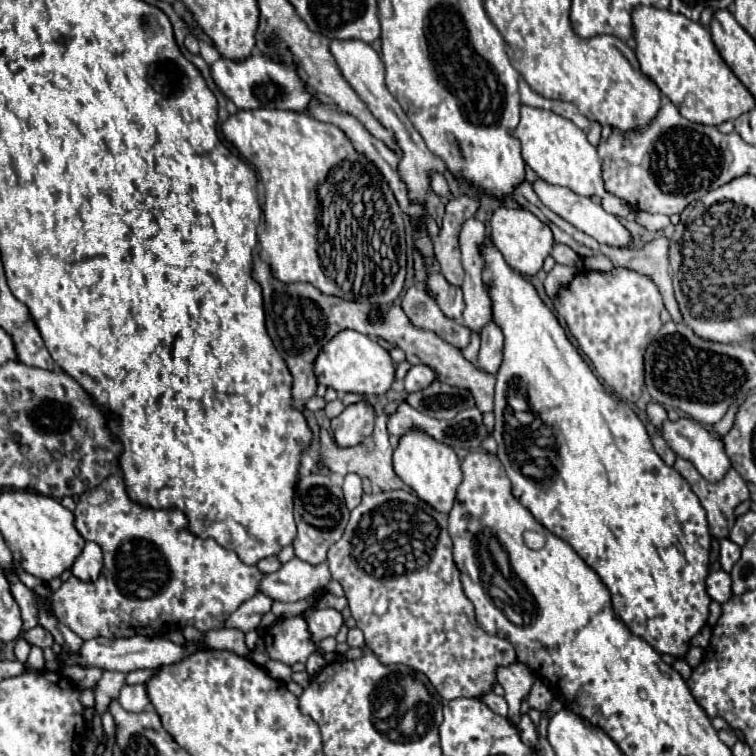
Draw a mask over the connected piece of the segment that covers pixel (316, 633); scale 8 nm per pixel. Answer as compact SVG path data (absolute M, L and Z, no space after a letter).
M332 608L314 610L306 620L310 624L310 632L312 632L314 640L336 636L344 624L342 614L338 610L332 610Z

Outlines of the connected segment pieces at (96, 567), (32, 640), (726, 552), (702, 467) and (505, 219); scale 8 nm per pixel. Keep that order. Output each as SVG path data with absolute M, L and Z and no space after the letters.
M86 542L82 554L72 564L72 574L82 582L94 582L98 580L102 572L102 550L94 542Z
M36 626L28 632L24 632L24 640L30 644L30 646L38 646L38 648L50 648L54 644L52 640L52 634L48 630L44 630L42 626Z
M720 540L720 564L726 572L732 570L732 566L740 558L740 546L736 546L732 540Z
M680 418L676 422L664 422L664 438L668 436L668 446L676 456L694 464L694 468L708 480L720 482L724 474L732 468L732 460L724 450L724 442L714 438L700 422L690 418Z
M506 206L496 208L492 214L490 240L498 248L498 252L504 256L508 266L524 276L536 276L542 270L542 264L546 256L550 256L550 250L554 246L550 228L542 224L532 212L522 208L506 208Z

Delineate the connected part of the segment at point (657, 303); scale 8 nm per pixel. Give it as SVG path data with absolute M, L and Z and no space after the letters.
M626 268L580 272L568 286L560 288L554 298L554 310L566 322L570 334L578 340L578 346L590 358L600 378L604 378L616 394L628 402L640 398L644 380L642 352L662 326L662 308L664 304L656 284Z

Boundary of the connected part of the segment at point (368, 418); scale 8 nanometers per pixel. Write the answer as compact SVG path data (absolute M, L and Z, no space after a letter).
M370 402L346 406L346 410L340 416L332 418L334 438L340 448L352 448L362 444L362 440L372 434L372 426L374 410Z

